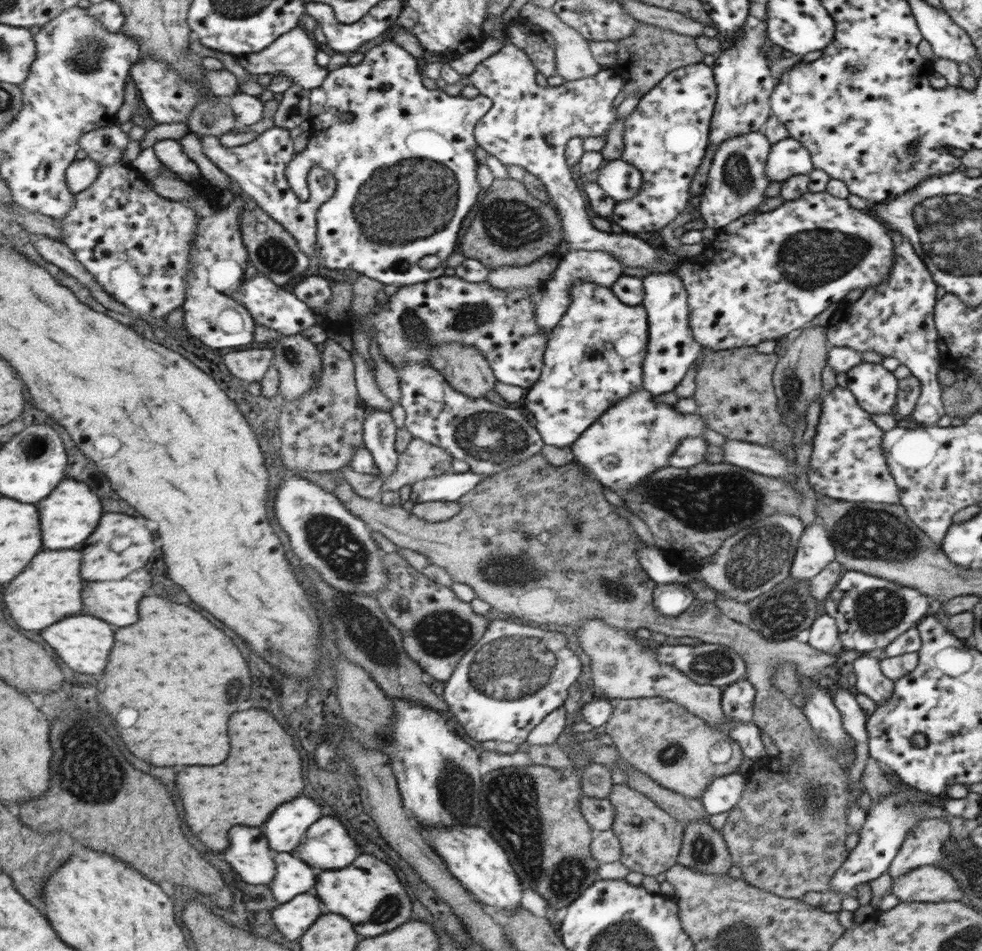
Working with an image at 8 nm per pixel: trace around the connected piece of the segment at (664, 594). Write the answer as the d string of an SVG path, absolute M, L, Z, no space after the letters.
M669 583L656 586L654 603L663 615L681 614L693 599L694 594L685 585Z

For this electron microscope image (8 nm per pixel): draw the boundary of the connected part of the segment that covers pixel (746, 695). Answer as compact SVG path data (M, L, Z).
M746 679L728 685L720 694L720 706L724 716L737 722L753 723L751 708L754 696L755 690Z

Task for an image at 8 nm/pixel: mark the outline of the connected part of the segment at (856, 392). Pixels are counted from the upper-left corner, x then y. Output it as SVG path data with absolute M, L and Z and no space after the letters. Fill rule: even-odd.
M859 363L846 370L847 378L846 389L852 391L854 399L863 410L869 411L869 414L889 414L893 404L895 404L895 378L891 372L883 370L880 363Z

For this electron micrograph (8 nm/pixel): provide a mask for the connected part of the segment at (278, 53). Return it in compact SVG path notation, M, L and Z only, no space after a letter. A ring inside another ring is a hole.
M299 26L282 34L273 44L270 44L261 52L243 54L236 57L239 64L254 75L271 74L272 76L288 76L291 85L295 84L301 88L312 90L319 88L326 81L326 76L330 73L327 67L321 66L317 62L319 50L315 41L316 39L313 40L303 26Z

